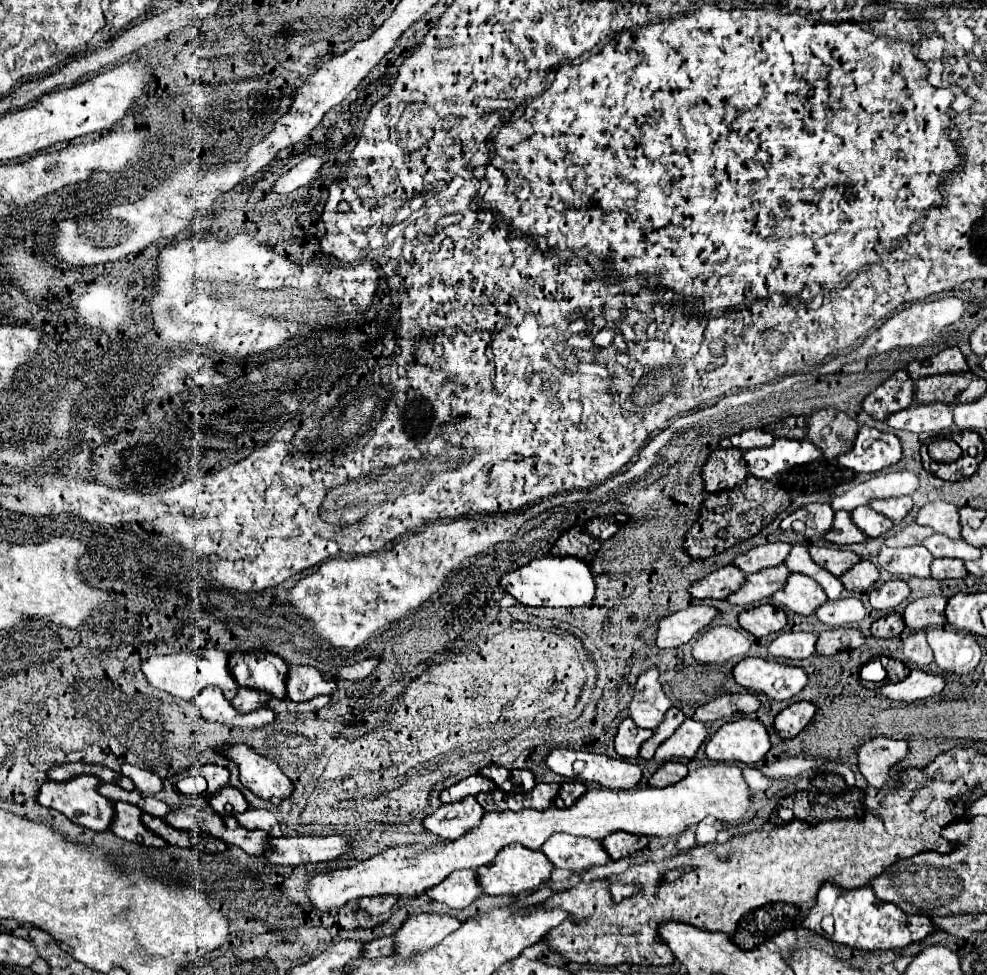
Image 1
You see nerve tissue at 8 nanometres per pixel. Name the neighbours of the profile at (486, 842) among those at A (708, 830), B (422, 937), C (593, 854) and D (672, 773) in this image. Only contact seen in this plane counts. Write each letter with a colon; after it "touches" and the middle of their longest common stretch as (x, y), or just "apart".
A: touches (705, 817)
B: apart
C: touches (570, 835)
D: touches (671, 783)

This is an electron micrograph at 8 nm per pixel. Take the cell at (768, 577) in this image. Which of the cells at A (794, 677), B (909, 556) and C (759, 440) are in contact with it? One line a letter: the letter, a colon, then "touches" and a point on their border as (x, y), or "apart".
A: apart
B: apart
C: apart

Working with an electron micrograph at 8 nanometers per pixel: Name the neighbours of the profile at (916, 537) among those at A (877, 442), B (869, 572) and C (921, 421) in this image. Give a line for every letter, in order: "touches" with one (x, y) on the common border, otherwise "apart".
A: apart
B: apart
C: apart

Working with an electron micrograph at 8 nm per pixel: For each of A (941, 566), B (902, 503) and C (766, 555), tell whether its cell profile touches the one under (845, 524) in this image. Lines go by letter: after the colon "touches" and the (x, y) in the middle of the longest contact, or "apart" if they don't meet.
A: apart
B: apart
C: apart

